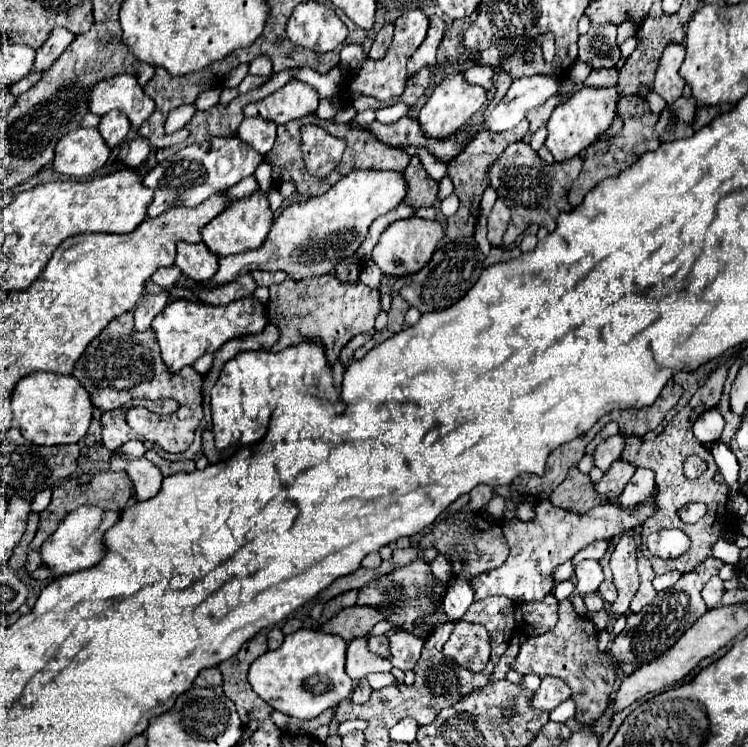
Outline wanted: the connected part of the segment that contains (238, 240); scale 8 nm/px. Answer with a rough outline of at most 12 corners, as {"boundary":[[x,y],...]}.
{"boundary":[[259,189],[201,231],[219,257],[257,249],[273,223]]}

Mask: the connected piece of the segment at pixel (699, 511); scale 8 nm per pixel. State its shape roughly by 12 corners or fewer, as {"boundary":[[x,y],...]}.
{"boundary":[[705,504],[679,509],[683,523],[697,523],[706,512]]}

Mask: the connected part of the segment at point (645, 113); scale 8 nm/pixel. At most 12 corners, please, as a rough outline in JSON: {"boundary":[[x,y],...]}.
{"boundary":[[637,95],[619,101],[623,129],[587,147],[569,191],[581,205],[603,179],[659,147],[657,115]]}

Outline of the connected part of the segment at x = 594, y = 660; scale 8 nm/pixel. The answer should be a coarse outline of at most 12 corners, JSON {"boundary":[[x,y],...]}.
{"boundary":[[559,603],[551,631],[521,643],[513,669],[561,677],[591,725],[615,685],[595,625]]}

